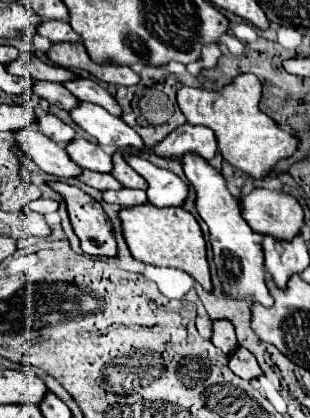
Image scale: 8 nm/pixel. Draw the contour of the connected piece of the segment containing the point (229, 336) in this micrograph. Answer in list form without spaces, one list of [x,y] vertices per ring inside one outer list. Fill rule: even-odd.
[[[215,321],[213,323],[213,345],[217,347],[217,349],[221,349],[227,357],[231,355],[231,353],[235,353],[235,349],[239,347],[239,341],[237,341],[237,337],[235,337],[235,329],[233,329],[233,325],[229,323],[229,321]]]

